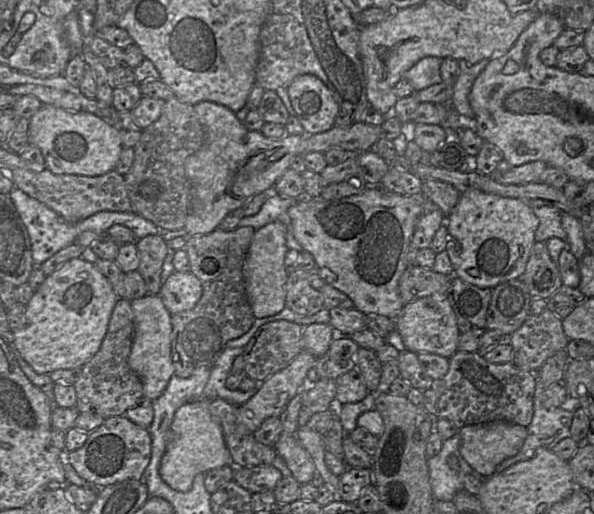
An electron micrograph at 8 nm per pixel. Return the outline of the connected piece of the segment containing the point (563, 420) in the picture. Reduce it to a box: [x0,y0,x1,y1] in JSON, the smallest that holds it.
[495,370,573,473]

